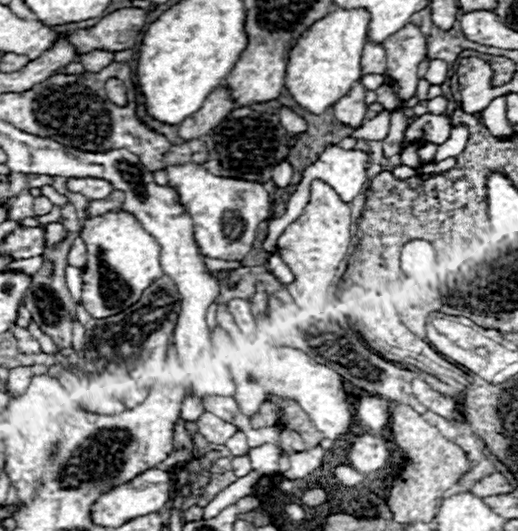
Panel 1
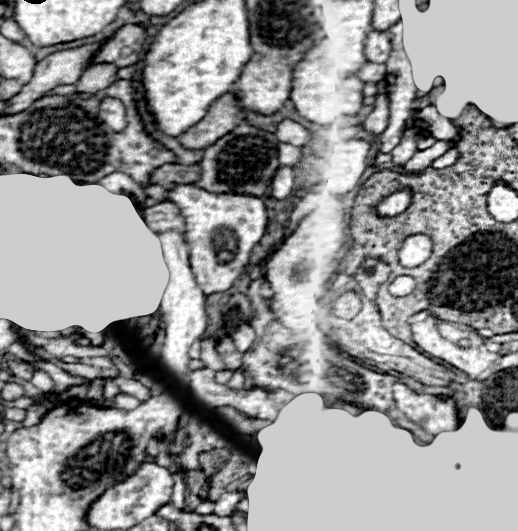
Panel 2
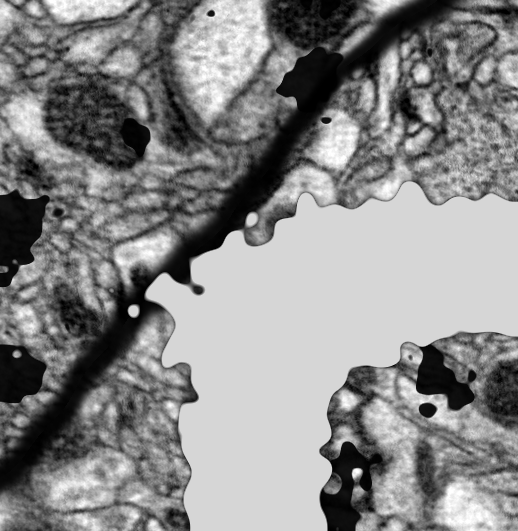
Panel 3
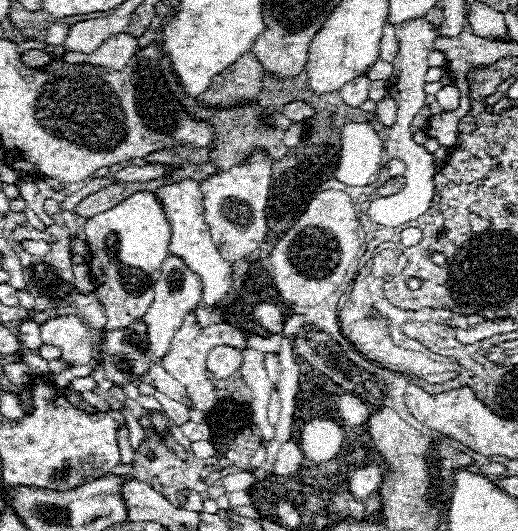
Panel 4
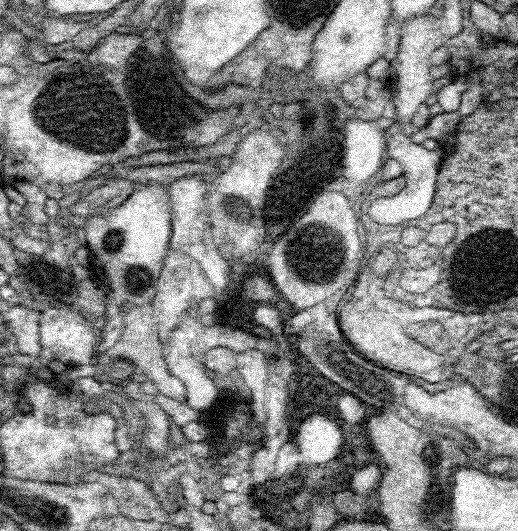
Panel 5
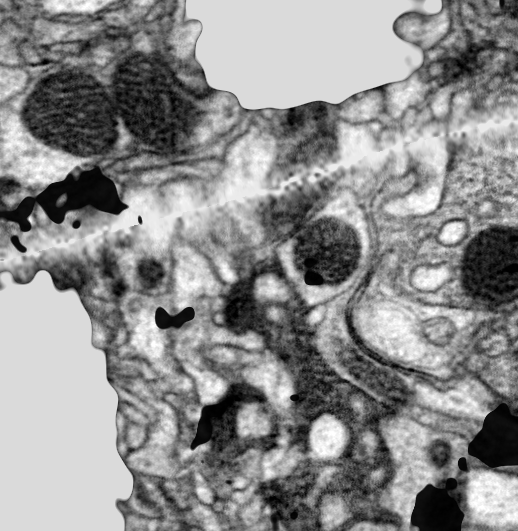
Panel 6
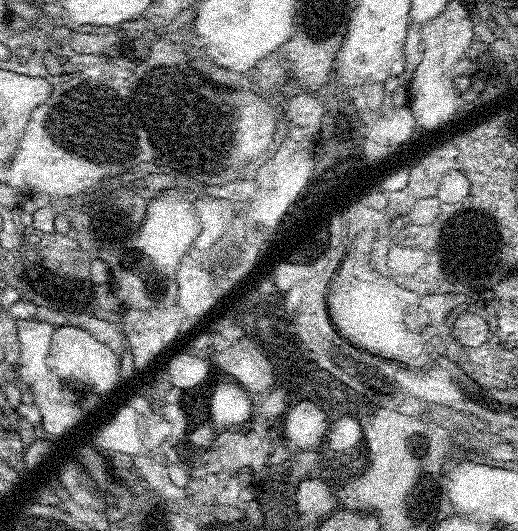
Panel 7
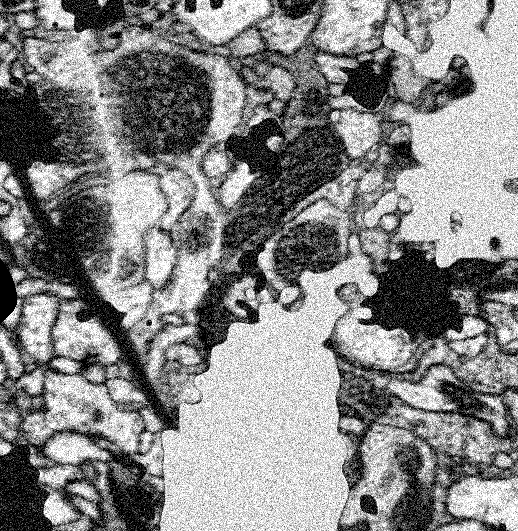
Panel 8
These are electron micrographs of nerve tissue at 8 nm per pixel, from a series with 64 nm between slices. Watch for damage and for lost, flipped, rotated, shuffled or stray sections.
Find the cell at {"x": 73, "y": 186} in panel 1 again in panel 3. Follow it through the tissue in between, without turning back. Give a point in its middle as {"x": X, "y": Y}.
{"x": 146, "y": 200}

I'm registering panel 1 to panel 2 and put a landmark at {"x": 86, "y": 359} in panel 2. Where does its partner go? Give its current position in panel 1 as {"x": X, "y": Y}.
{"x": 60, "y": 370}

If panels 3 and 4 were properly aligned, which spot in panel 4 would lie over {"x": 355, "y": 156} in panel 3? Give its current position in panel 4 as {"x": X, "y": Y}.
{"x": 374, "y": 175}

